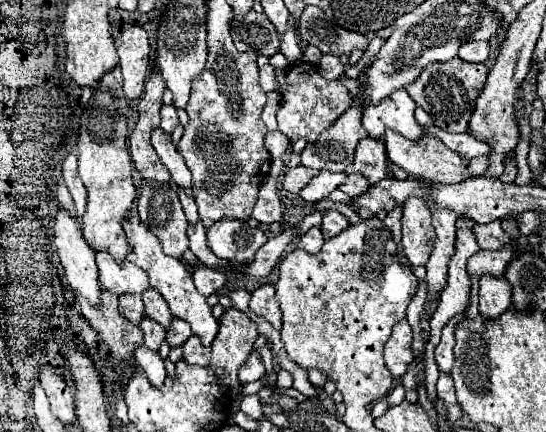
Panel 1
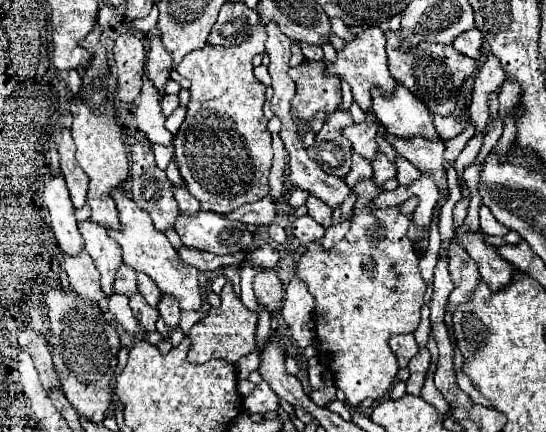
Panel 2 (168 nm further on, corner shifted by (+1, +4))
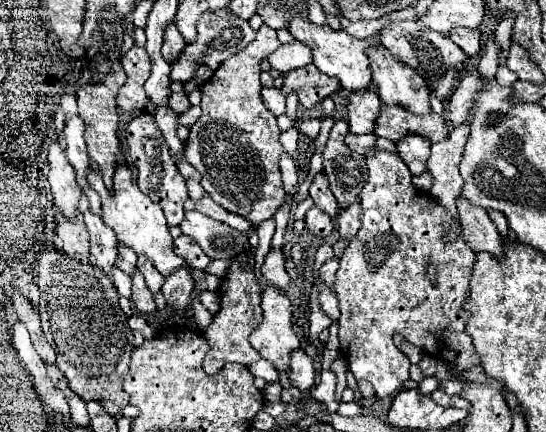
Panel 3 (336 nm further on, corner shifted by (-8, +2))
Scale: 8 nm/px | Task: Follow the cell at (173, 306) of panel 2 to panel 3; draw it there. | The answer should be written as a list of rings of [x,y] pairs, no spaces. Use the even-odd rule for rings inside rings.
[[[177,268],[177,272],[165,276],[165,284],[161,288],[169,308],[173,310],[185,310],[189,306],[191,290],[193,290],[193,276],[187,268]]]

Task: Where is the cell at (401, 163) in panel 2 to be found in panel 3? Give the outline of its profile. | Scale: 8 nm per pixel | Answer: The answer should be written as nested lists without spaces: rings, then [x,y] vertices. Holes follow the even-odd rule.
[[[417,134],[403,136],[401,142],[397,142],[397,154],[407,164],[413,176],[419,176],[425,172],[427,168],[425,164],[429,158],[429,146],[431,146],[429,140],[423,140],[423,136],[417,136]]]

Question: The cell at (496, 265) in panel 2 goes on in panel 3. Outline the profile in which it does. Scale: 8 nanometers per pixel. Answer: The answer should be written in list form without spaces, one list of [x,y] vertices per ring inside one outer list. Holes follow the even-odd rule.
[[[457,196],[455,204],[463,226],[463,236],[473,252],[491,252],[493,256],[501,256],[501,236],[495,224],[489,220],[487,210],[473,206],[463,196]]]

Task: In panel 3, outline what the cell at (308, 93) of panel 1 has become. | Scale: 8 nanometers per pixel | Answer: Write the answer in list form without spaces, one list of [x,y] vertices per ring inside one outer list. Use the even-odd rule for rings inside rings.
[[[307,64],[287,72],[281,88],[293,88],[297,92],[299,104],[303,108],[313,108],[317,102],[339,90],[339,80],[325,76],[313,64]]]

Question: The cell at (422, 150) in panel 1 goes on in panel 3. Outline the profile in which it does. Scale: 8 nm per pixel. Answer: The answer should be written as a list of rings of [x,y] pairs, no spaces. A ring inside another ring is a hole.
[[[373,44],[367,48],[371,62],[373,84],[377,86],[383,104],[399,104],[413,114],[429,114],[429,88],[425,80],[413,72],[407,64],[401,64],[393,54],[381,46]]]

